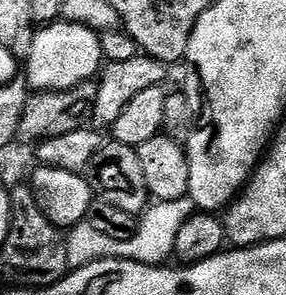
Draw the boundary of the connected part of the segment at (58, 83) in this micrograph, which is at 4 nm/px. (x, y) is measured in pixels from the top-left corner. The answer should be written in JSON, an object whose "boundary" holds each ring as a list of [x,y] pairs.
{"boundary":[[[49,22],[40,25],[33,36],[29,56],[25,60],[25,81],[32,91],[72,90],[77,84],[92,81],[105,62],[105,46],[100,35],[88,26],[72,22]]]}

